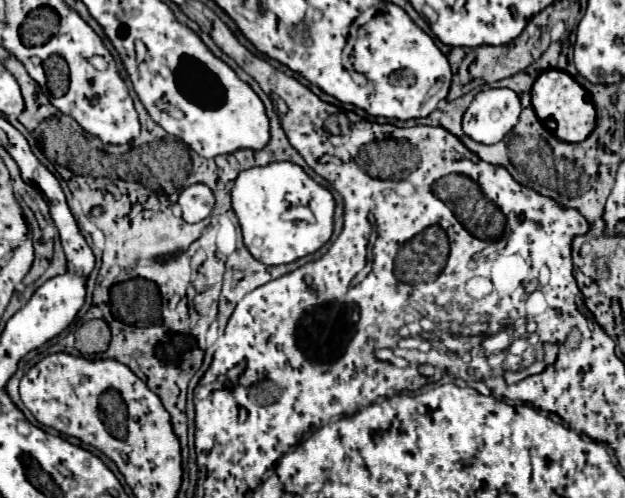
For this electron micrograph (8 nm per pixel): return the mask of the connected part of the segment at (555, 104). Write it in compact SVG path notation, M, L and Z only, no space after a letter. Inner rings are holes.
M546 70L538 76L532 86L532 106L542 122L554 124L554 134L564 142L582 142L590 136L596 124L596 110L590 94L568 74L562 70Z

